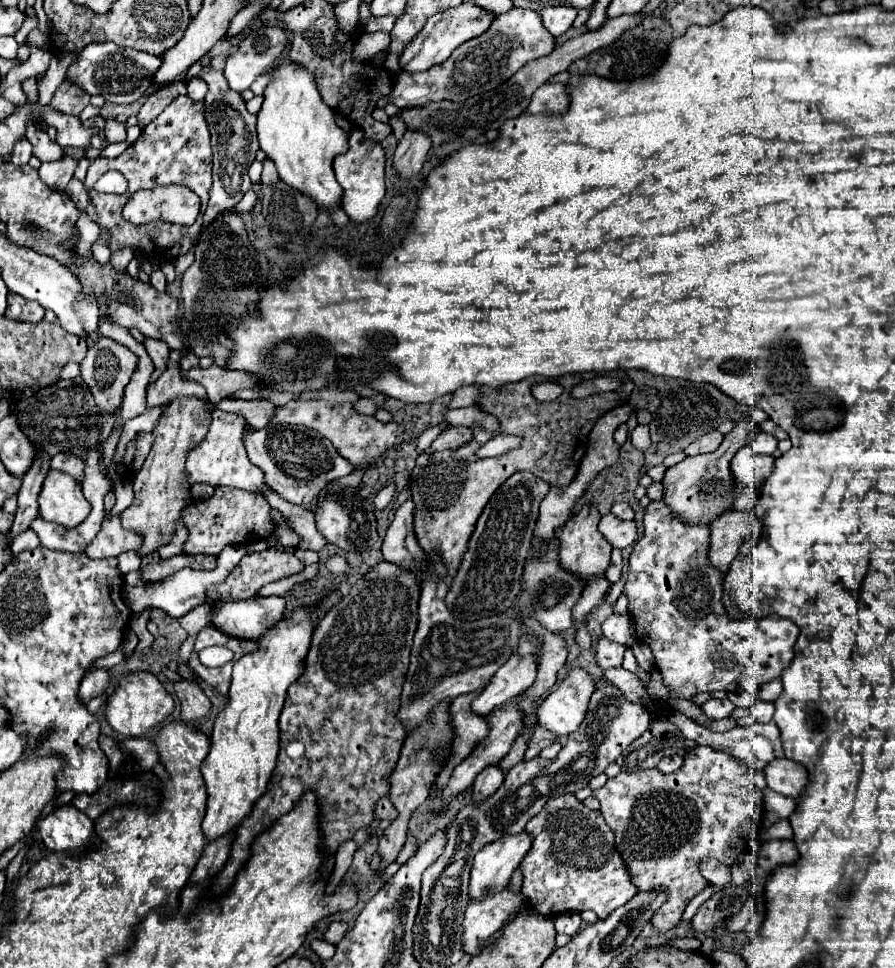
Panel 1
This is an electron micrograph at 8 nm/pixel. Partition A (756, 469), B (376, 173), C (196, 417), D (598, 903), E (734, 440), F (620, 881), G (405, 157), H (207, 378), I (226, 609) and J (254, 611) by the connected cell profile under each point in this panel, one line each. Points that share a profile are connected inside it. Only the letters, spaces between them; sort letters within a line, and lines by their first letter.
A
B
C
D F
E
G
H
I J

